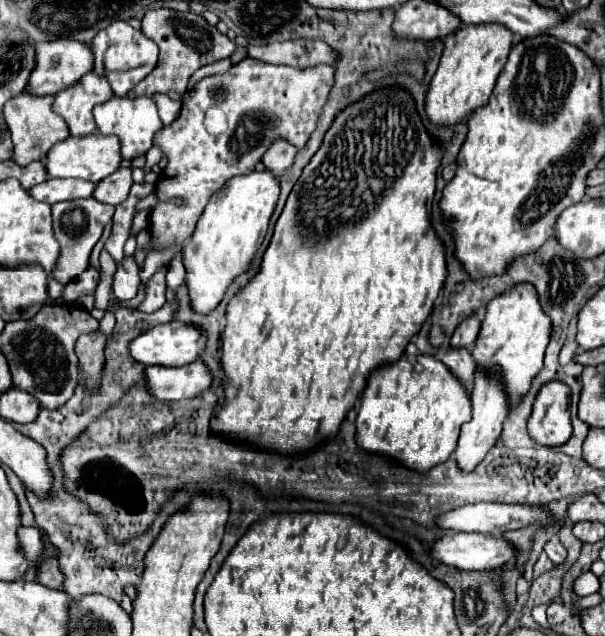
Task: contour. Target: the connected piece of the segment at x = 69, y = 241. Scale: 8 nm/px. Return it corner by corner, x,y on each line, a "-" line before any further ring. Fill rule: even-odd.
76,199
76,201
62,201
52,205
52,219
54,219
54,235
56,241
62,247
60,259
52,271
52,277
60,283
70,283
74,281
80,273
88,269
90,253
98,239
102,237
102,231
106,223
112,221
114,207
106,203
98,203
96,199

